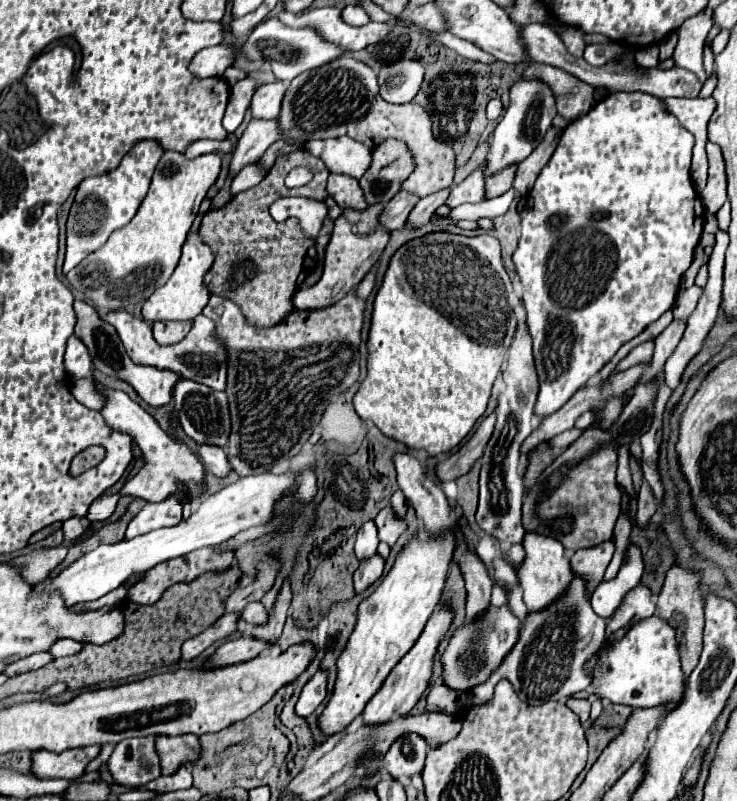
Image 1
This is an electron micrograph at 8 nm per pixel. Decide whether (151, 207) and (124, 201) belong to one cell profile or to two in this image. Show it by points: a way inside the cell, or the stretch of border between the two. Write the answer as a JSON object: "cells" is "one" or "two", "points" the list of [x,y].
{"cells":"two","points":[[98,249],[108,241],[112,232],[123,228],[134,218],[144,198],[147,196],[154,170],[163,154]]}

